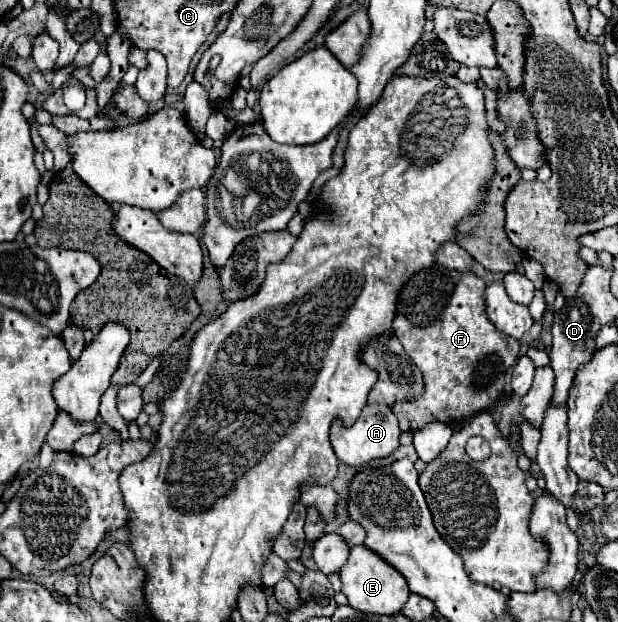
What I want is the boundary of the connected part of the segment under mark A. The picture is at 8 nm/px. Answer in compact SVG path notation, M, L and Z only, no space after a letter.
M368 404L362 410L362 418L358 418L354 426L344 428L344 426L334 424L330 440L332 440L334 454L338 456L340 462L344 462L346 466L352 466L352 468L360 468L372 460L390 456L400 446L398 418L394 416L392 408L386 404Z

